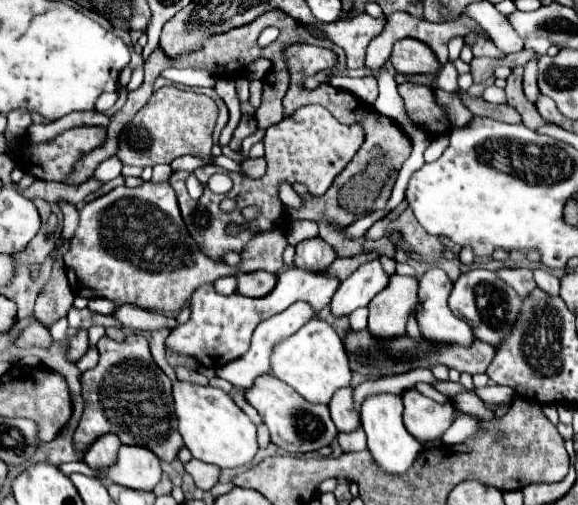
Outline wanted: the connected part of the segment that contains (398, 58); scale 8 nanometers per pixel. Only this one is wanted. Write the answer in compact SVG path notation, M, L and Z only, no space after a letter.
M417 39L397 41L391 51L391 63L397 71L409 73L435 73L441 67L435 59L435 53L427 49L427 43L421 43Z

